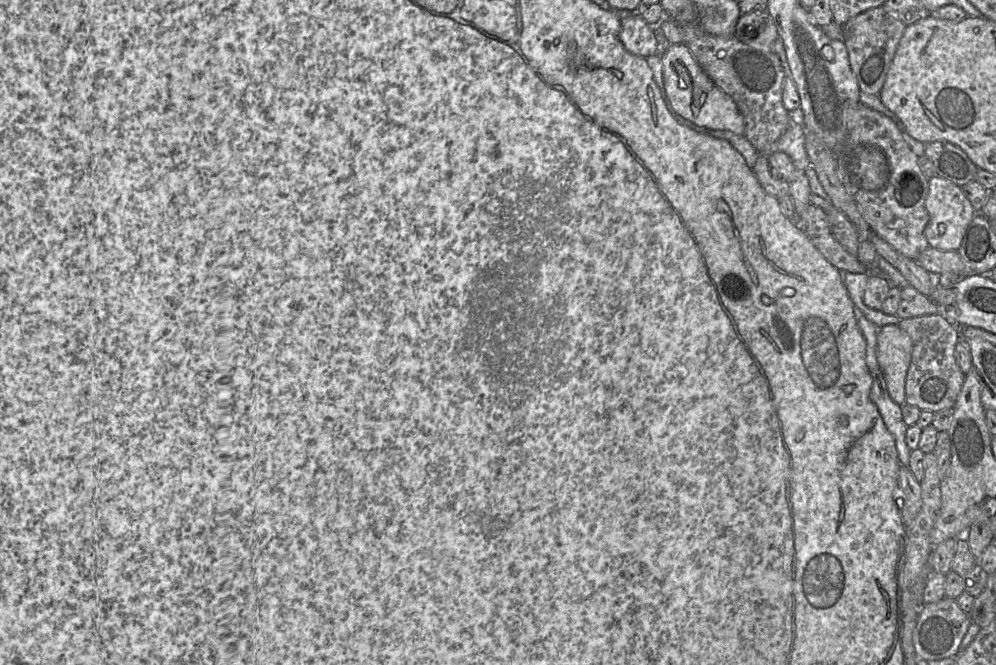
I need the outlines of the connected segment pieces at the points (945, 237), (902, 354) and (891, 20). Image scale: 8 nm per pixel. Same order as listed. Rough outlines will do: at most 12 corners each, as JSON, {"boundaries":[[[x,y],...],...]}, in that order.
{"boundaries":[[[929,179],[930,247],[959,250],[975,211],[959,185]],[[878,330],[876,356],[891,399],[903,406],[911,337]],[[882,6],[843,25],[860,91],[879,95],[906,27]]]}

